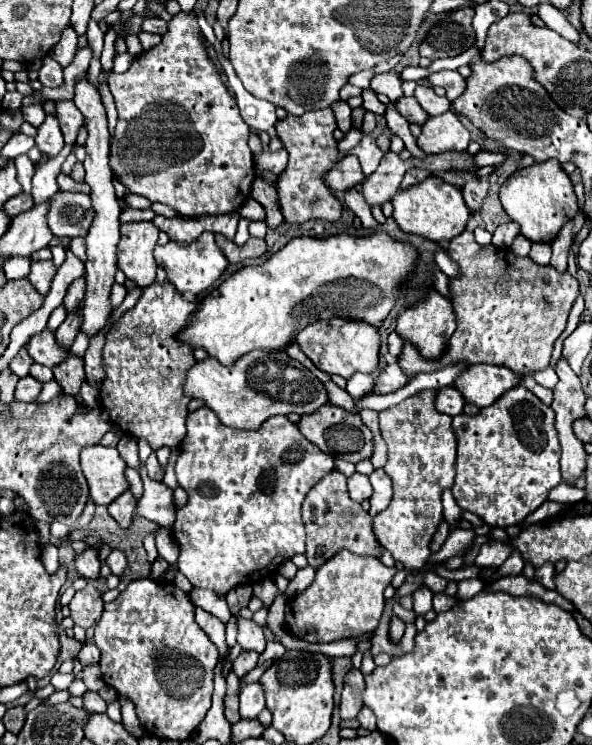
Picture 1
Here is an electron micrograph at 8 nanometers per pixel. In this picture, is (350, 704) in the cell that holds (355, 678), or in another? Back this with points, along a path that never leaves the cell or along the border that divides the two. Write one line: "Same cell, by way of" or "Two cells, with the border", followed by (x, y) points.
Same cell, by way of (355, 691)

